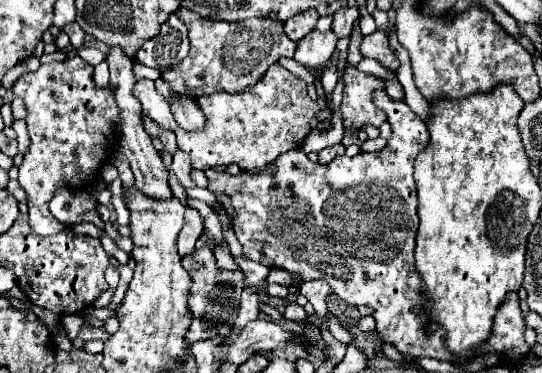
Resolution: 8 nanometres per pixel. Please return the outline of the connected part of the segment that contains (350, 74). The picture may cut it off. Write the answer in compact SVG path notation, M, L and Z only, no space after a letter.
M360 19L354 23L354 31L350 35L350 47L346 57L346 69L342 75L344 81L344 99L342 99L342 119L346 129L360 129L366 123L380 127L386 121L386 113L374 105L374 91L384 91L386 85L380 77L358 71L356 65L364 59L360 53L360 43L364 35L360 33Z

